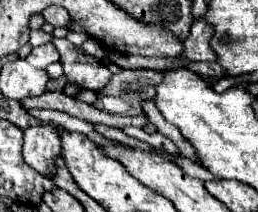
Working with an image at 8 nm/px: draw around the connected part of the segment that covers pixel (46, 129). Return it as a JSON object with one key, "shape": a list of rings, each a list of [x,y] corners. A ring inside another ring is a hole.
{"shape":[[[44,122],[40,126],[30,126],[24,130],[24,160],[30,168],[34,168],[38,174],[46,176],[46,178],[52,178],[54,172],[56,172],[56,158],[60,154],[60,136],[58,132],[54,130],[56,124],[52,122]]]}

